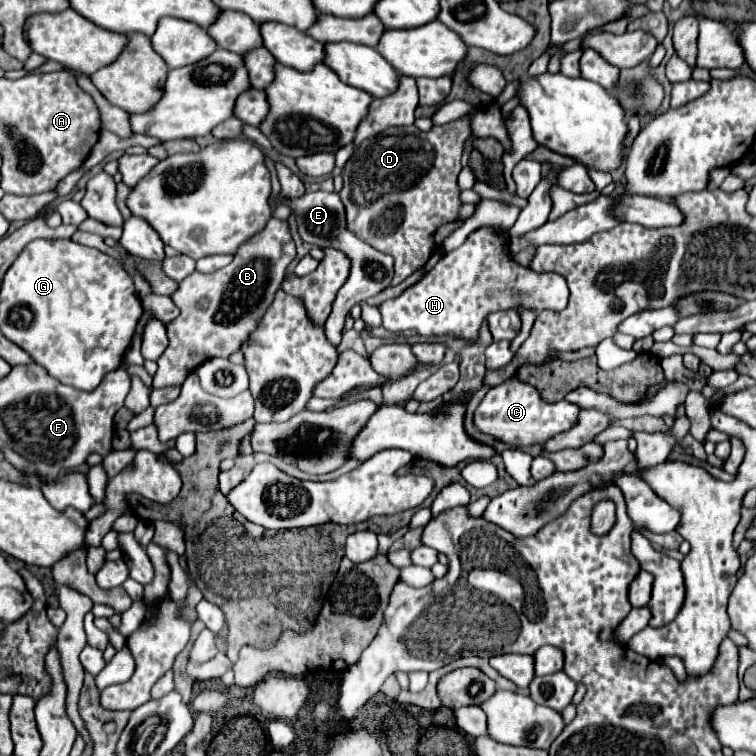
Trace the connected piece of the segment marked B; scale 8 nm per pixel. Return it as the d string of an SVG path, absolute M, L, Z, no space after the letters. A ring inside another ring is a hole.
M270 218L266 228L254 236L254 240L242 244L234 254L234 260L212 274L194 272L186 276L174 294L172 302L180 308L180 316L168 322L170 344L158 358L158 372L154 374L154 388L182 386L192 370L202 362L222 356L228 358L242 346L242 340L250 336L254 324L262 318L268 304L274 300L276 290L284 278L288 264L296 258L294 240L286 220Z

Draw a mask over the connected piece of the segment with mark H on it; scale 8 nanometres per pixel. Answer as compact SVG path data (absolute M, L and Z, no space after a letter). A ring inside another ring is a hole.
M478 228L466 242L444 254L438 264L402 296L378 306L382 324L390 332L414 332L420 336L456 334L474 340L486 316L506 308L544 308L562 310L568 300L566 280L558 274L536 274L530 268L506 256L506 238L494 234L494 228Z

